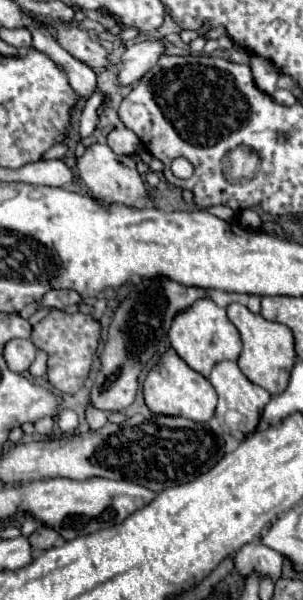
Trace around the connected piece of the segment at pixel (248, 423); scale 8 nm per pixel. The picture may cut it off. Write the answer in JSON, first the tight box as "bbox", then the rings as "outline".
{"bbox":[209,360,271,438],"outline":[[[223,360],[223,362],[215,364],[215,368],[209,374],[209,382],[213,384],[213,388],[219,394],[215,418],[229,430],[229,434],[233,434],[237,438],[243,438],[243,436],[255,432],[257,422],[261,418],[261,410],[265,408],[265,402],[269,402],[271,394],[265,388],[249,382],[243,376],[243,372],[239,370],[239,366],[235,362],[231,362],[231,360]]]}

